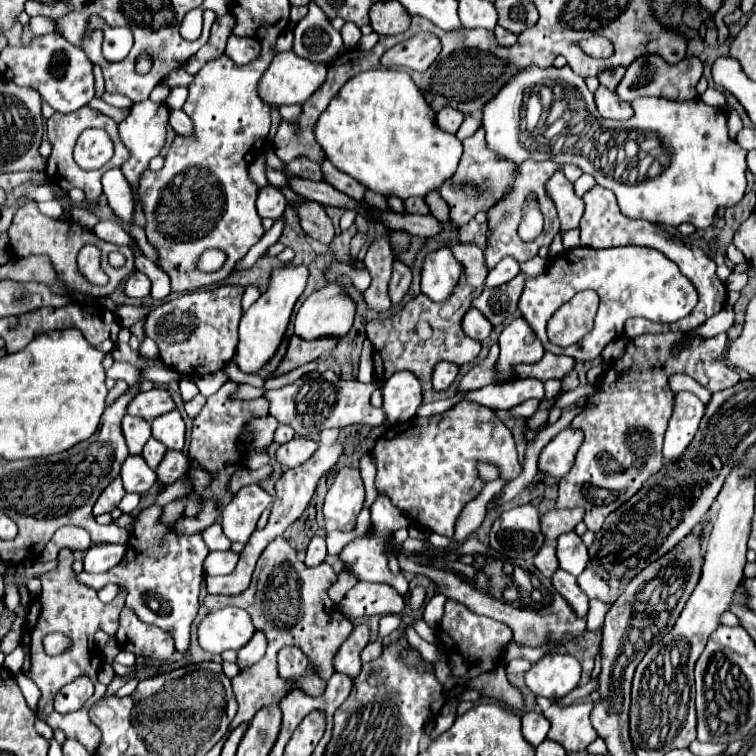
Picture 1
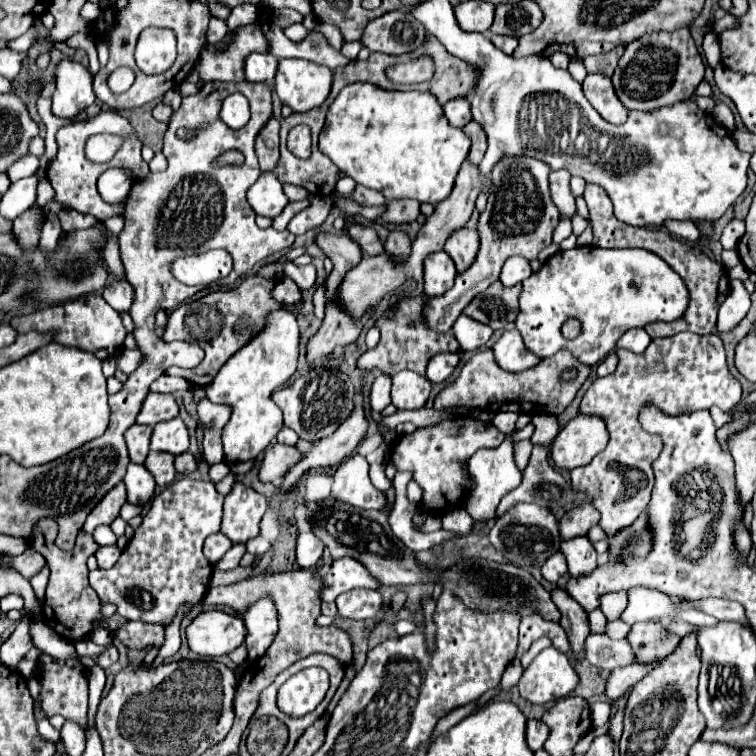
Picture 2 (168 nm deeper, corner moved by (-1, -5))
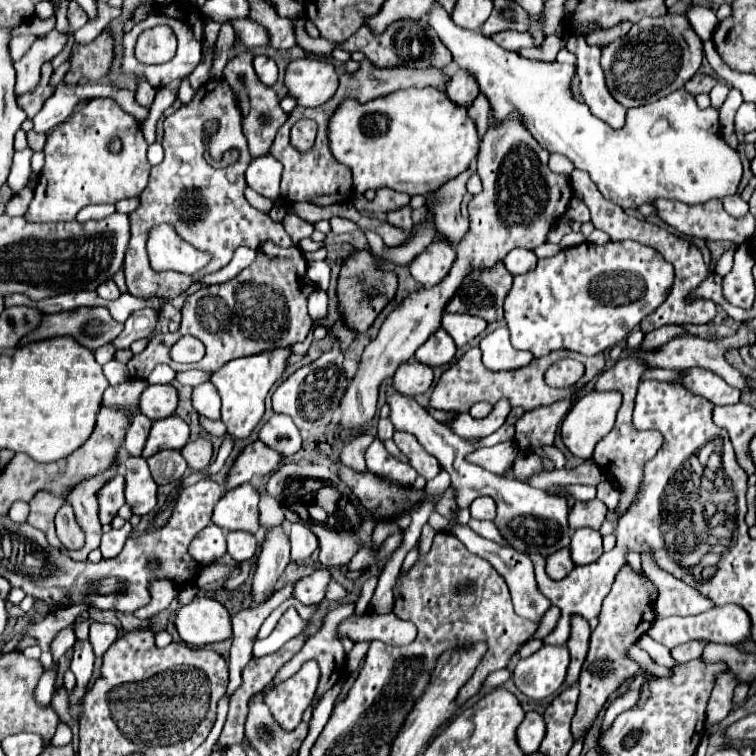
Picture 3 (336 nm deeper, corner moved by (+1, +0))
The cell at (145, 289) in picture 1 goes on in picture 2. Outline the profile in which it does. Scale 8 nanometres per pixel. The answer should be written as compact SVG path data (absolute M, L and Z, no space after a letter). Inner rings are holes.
M118 280L118 282L112 282L104 288L102 292L102 298L118 312L126 312L130 310L132 306L132 286L126 282L126 280Z

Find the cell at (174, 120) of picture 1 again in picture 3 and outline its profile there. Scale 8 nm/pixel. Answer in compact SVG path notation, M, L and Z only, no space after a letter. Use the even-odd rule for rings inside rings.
M138 79L138 91L136 91L136 101L142 105L142 107L150 107L154 103L154 95L156 95L156 89L150 87L146 81Z

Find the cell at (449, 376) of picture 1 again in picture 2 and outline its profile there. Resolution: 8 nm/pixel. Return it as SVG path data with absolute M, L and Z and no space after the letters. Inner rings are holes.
M444 352L444 354L436 354L428 366L426 366L426 376L432 384L438 384L438 382L444 382L452 370L456 368L458 364L458 352Z

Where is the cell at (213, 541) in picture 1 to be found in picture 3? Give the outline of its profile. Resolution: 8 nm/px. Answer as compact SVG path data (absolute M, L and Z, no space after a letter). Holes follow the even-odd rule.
M214 523L202 529L196 535L194 543L190 545L190 555L194 555L194 559L198 561L214 561L224 553L226 553L226 535Z

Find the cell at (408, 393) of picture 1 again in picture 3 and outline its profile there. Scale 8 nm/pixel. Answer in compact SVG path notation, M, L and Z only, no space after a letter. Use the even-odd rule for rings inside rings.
M416 359L402 363L392 377L392 387L400 395L408 395L408 397L426 393L430 389L430 385L432 385L432 369L418 363Z

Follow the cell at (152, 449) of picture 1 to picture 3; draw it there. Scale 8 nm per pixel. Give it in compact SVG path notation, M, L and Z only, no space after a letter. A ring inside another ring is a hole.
M166 449L166 451L158 451L156 455L148 457L146 459L150 471L152 471L152 477L158 485L166 485L166 483L178 483L180 477L184 475L186 471L186 461L182 459L180 451L172 451L172 449Z

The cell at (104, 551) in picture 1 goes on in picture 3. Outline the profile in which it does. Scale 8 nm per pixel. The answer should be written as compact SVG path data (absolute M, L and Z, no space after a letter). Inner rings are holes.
M124 525L124 527L118 529L118 531L112 529L110 533L104 533L104 535L102 535L102 543L100 543L102 557L104 557L104 559L116 557L116 555L122 551L122 547L124 547L130 531L132 531L132 527L130 527L130 525Z

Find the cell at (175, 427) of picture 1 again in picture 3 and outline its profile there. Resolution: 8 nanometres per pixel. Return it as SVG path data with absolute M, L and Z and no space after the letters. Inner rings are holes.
M176 415L154 421L142 457L150 457L164 449L182 449L188 443L188 437L190 437L188 423Z

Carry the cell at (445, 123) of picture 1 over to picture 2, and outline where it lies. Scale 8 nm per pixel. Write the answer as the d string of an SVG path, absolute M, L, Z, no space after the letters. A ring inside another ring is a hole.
M452 98L444 104L444 114L448 122L456 128L464 128L472 120L470 112L470 102L466 98Z

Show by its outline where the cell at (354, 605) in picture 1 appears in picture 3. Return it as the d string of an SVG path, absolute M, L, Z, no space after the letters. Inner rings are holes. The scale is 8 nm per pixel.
M332 581L330 587L328 587L328 591L326 591L326 599L328 601L342 601L342 599L346 599L346 595L348 595L346 587L340 585L340 583L336 583L336 581Z

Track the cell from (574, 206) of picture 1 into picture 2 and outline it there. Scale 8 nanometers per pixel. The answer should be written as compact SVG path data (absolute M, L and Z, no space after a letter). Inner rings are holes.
M564 170L550 172L550 192L552 192L552 200L556 202L562 216L576 214L574 196L570 192L570 172L564 172Z

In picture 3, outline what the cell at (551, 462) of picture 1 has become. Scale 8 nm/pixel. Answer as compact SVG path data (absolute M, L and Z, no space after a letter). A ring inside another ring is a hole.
M592 391L588 395L584 395L582 399L578 399L578 403L568 411L568 415L562 423L560 435L562 435L562 441L564 441L566 449L574 457L580 457L580 459L590 459L592 457L592 451L594 451L596 443L612 431L620 401L622 401L622 395L618 395L616 391L602 391L602 393Z

